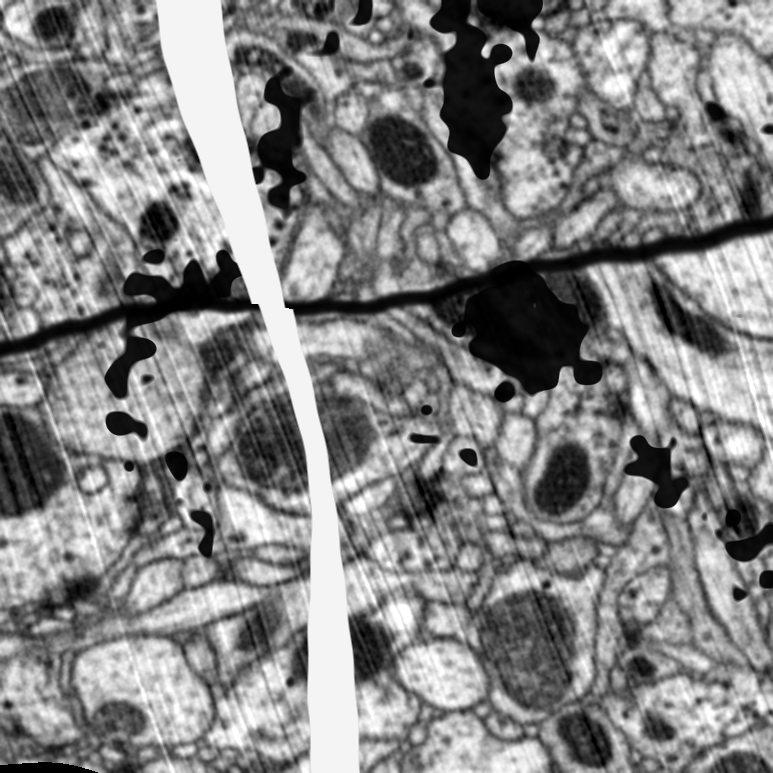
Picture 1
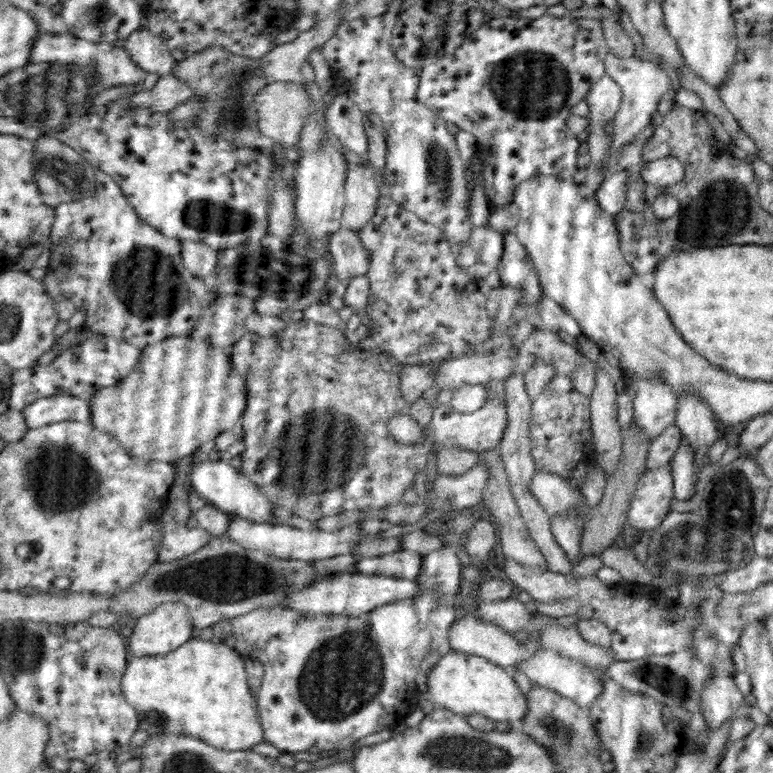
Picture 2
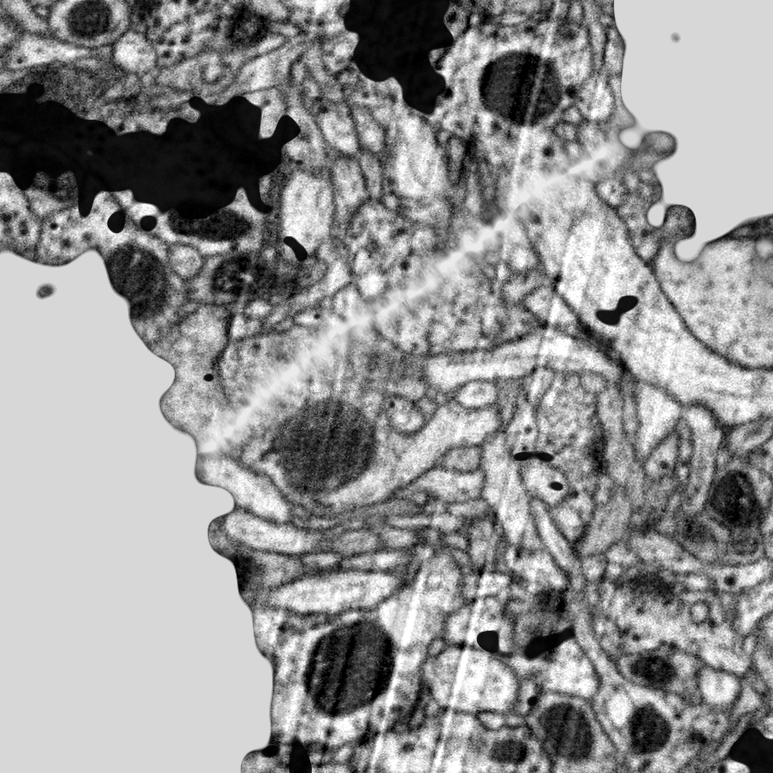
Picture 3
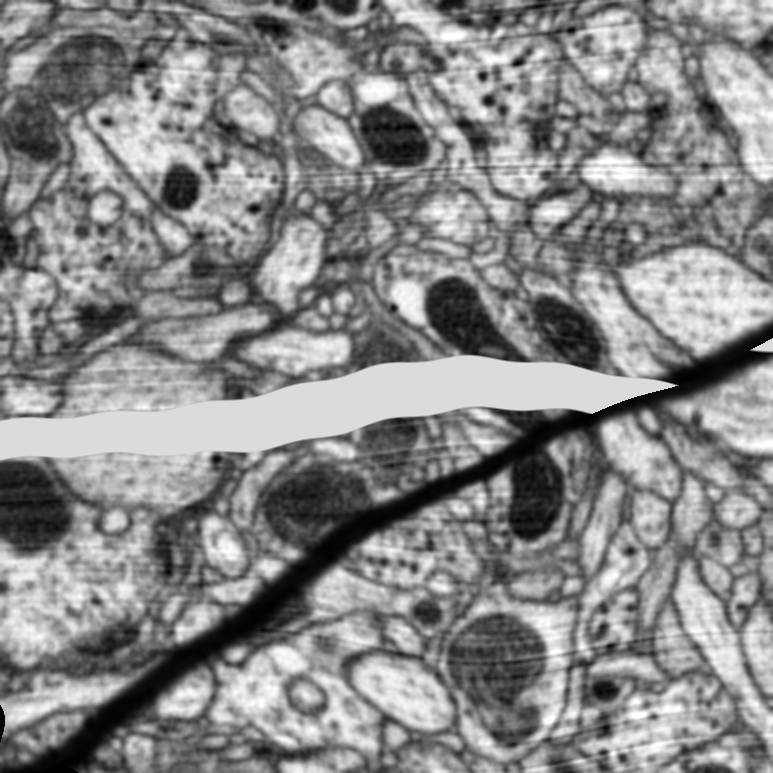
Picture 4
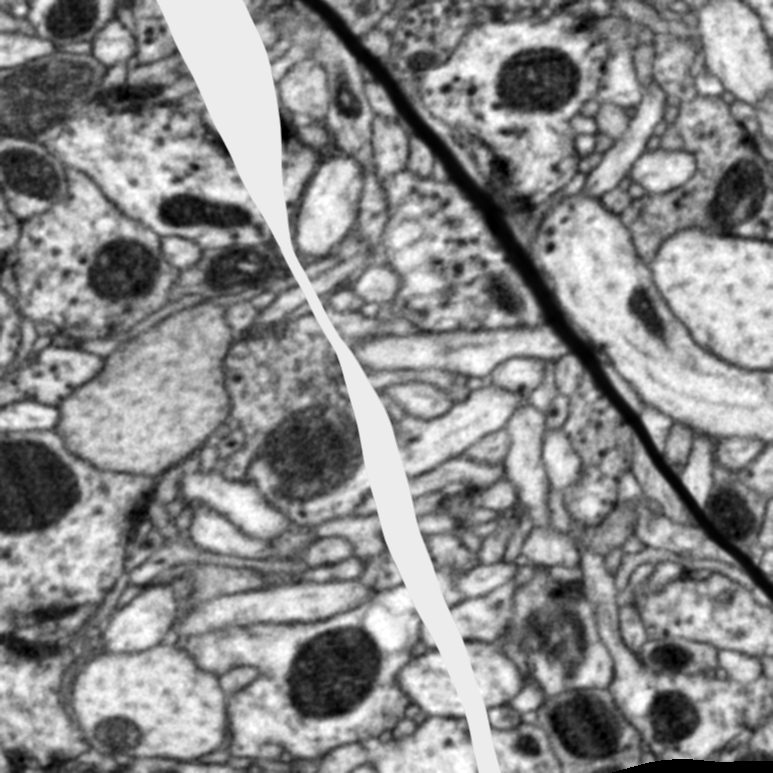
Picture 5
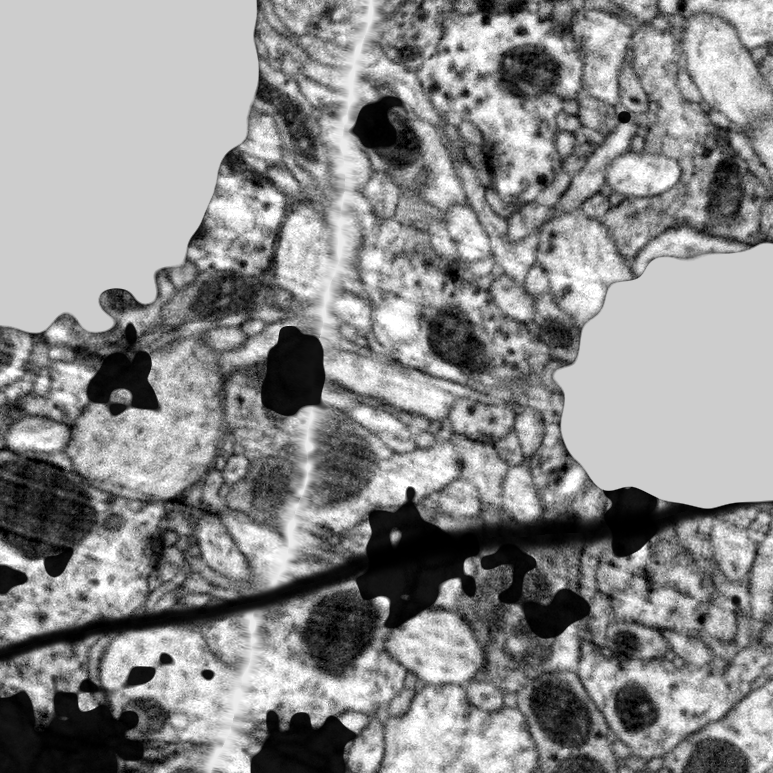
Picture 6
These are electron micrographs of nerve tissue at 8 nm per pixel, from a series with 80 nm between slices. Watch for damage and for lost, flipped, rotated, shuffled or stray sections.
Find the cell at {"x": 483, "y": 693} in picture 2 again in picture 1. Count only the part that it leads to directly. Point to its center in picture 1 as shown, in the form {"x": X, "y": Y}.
{"x": 448, "y": 675}

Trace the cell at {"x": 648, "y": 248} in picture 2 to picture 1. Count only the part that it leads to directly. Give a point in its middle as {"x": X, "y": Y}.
{"x": 740, "y": 203}

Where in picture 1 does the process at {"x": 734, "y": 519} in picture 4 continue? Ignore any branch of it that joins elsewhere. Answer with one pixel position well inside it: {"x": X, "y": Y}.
{"x": 771, "y": 479}

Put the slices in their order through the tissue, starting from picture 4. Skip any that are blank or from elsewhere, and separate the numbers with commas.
4, 1, 6, 5, 3, 2

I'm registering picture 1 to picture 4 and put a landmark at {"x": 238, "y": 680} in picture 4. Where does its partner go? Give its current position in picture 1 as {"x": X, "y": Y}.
{"x": 228, "y": 703}

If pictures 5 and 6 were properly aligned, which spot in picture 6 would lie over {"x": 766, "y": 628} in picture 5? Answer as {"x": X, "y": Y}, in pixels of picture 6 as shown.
{"x": 728, "y": 619}

